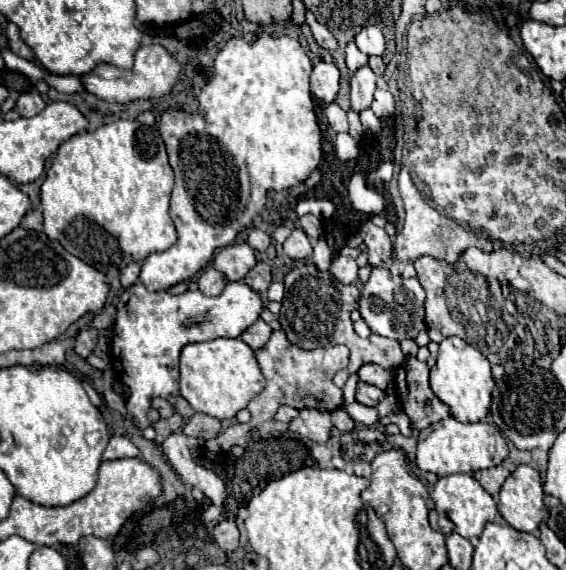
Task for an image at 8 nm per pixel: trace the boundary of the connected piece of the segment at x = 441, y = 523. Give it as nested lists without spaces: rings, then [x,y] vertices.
[[[434,510],[430,512],[430,524],[432,524],[432,528],[436,528],[438,532],[442,532],[444,536],[452,534],[452,530],[454,530],[452,522],[450,522],[446,516],[440,516],[440,514],[436,514]]]

